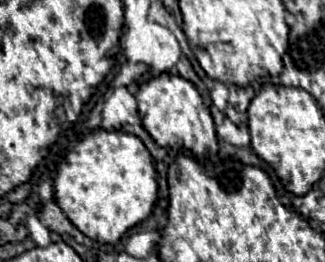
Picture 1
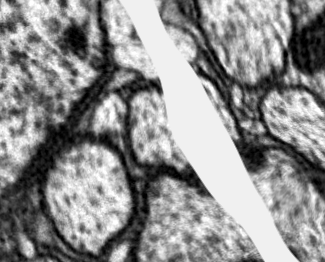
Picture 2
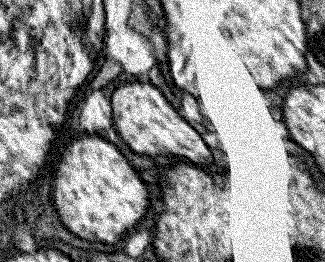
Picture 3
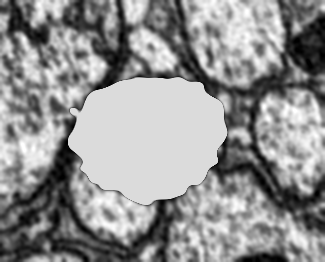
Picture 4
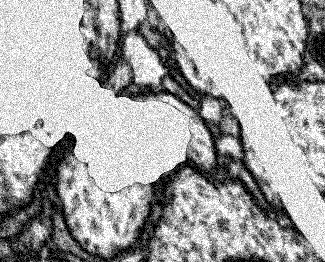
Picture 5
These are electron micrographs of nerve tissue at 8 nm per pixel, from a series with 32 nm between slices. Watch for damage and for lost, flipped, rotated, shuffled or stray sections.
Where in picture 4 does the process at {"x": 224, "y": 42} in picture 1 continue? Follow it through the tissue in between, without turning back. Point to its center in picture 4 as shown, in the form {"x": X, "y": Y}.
{"x": 234, "y": 24}

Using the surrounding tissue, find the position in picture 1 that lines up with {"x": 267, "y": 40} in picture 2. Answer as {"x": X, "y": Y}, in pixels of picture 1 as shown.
{"x": 260, "y": 48}

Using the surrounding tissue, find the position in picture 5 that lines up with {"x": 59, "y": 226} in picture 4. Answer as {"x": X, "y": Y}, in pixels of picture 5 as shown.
{"x": 52, "y": 232}

